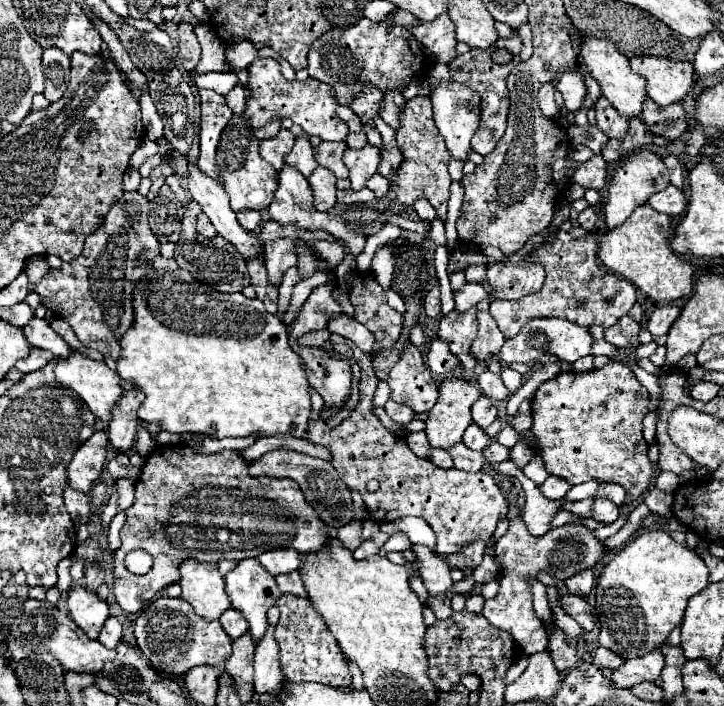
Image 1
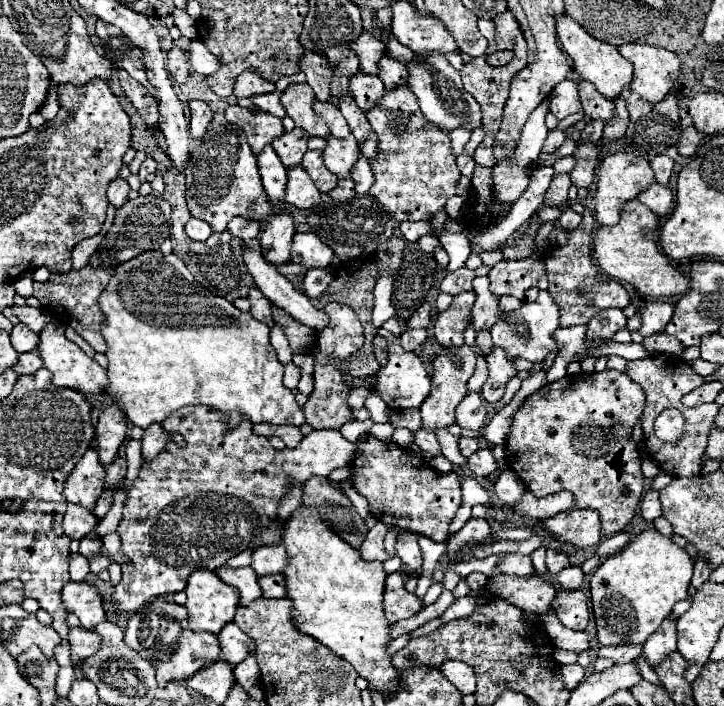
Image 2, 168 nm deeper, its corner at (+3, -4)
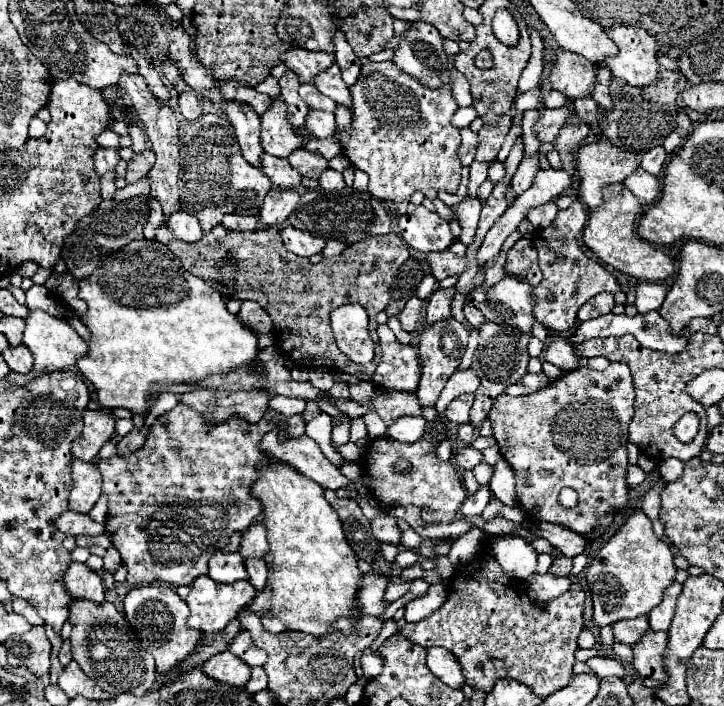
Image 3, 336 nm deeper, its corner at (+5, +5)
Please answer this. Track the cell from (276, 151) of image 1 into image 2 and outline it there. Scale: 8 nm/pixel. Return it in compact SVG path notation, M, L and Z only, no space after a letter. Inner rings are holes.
M229 106L225 110L225 118L231 124L237 124L245 130L249 146L255 156L261 154L267 144L271 144L275 138L279 138L285 132L279 118L265 112L253 112L241 106Z

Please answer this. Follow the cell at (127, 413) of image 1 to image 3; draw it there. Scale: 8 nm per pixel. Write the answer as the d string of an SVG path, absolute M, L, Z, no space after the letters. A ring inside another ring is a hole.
M85 409L83 431L71 443L71 455L81 461L95 461L99 449L113 437L115 417L105 409Z

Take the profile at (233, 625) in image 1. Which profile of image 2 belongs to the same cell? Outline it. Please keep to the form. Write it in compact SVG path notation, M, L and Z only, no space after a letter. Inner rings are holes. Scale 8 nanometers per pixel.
M235 622L225 624L217 636L219 636L219 642L221 642L223 658L233 666L239 664L249 652L255 650L253 640Z

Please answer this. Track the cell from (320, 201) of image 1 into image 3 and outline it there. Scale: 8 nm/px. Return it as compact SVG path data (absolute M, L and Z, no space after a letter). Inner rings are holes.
M263 153L261 165L263 165L265 175L271 179L271 183L275 187L295 189L301 185L301 175L297 175L297 171L293 171L293 167L289 167L287 159L279 159L279 157L273 157L269 153Z

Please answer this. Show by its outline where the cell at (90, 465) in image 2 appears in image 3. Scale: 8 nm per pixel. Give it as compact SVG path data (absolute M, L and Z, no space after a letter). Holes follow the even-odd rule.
M73 459L73 491L69 495L69 509L75 513L89 513L101 497L101 473L95 463Z

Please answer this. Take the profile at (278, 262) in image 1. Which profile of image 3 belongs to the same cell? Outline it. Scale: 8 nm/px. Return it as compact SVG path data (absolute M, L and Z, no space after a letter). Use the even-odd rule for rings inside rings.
M271 189L269 195L265 197L265 203L261 207L261 221L265 225L281 225L289 213L295 209L295 205L299 203L299 191L297 189Z

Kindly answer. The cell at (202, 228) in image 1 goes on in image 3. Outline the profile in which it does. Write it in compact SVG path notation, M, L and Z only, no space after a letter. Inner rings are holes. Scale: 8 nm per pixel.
M177 211L173 215L167 215L167 227L171 229L173 237L185 243L195 243L203 237L201 225L197 223L197 219L193 219L193 215L185 213L185 211Z

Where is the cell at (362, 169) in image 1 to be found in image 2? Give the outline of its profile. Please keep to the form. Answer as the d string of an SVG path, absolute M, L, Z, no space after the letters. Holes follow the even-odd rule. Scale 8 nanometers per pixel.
M327 136L327 148L323 150L323 158L327 168L337 176L337 178L351 178L353 168L361 156L359 144L353 136L347 140L339 140L335 136Z

